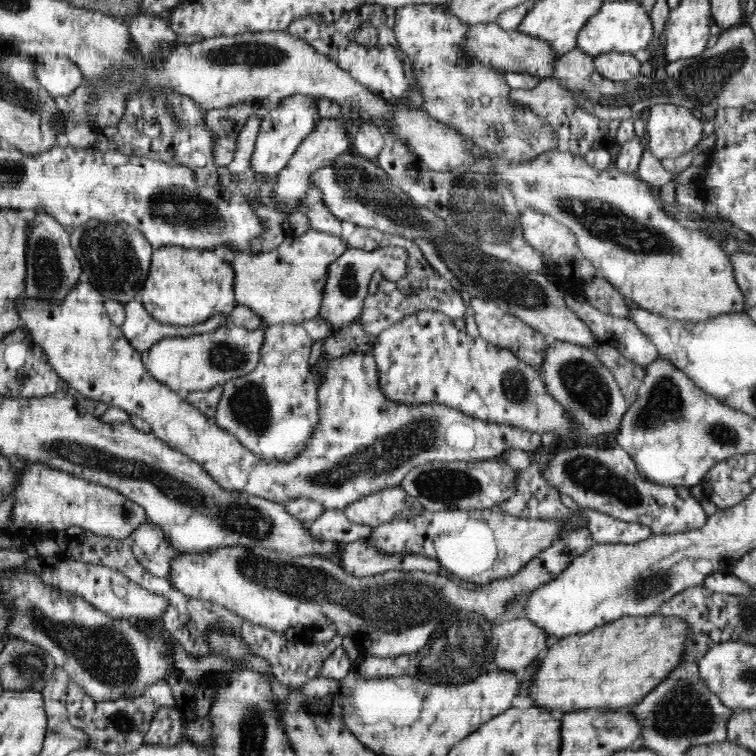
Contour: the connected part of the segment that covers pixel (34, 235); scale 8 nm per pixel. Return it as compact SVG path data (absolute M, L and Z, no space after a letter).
M46 211L36 212L29 222L24 296L30 301L40 300L51 307L60 306L62 300L66 300L66 295L70 294L70 290L74 290L74 286L79 282L83 271L81 262L71 246L70 235L64 227Z

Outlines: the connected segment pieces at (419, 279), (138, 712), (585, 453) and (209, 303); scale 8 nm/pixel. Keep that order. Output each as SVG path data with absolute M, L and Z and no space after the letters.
M356 228L347 239L352 247L373 251L384 246L399 246L408 251L406 276L396 282L388 281L380 272L376 272L371 284L369 294L365 299L365 307L362 315L357 320L361 327L372 337L378 337L383 330L390 325L399 322L404 316L410 316L419 310L436 310L446 314L449 318L457 320L463 325L465 320L465 306L461 294L451 286L450 277L442 277L420 251L417 241L412 239L392 235L378 229Z
M70 682L67 690L67 711L69 721L80 730L86 733L86 736L93 742L94 746L103 754L128 754L134 752L134 749L144 745L145 734L148 732L150 721L156 710L160 707L174 707L175 698L169 689L167 682L158 682L146 687L143 694L136 698L126 698L115 701L96 702L92 697L89 697L75 682Z
M595 445L572 446L554 451L550 466L542 475L560 494L567 494L577 505L618 520L644 524L654 535L691 531L700 528L708 518L688 487L658 485L644 479L634 460L620 445L607 449L598 449Z
M178 245L153 249L151 265L141 290L142 305L158 322L171 326L195 326L235 307L234 270L214 250Z

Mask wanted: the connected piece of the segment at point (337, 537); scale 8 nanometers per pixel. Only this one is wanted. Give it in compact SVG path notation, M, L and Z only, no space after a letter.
M325 509L325 511L308 526L310 536L317 542L349 542L359 538L370 538L373 528L350 522L344 516L343 509Z

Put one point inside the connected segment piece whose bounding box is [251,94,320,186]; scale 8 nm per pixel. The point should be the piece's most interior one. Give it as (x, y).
(293, 118)

